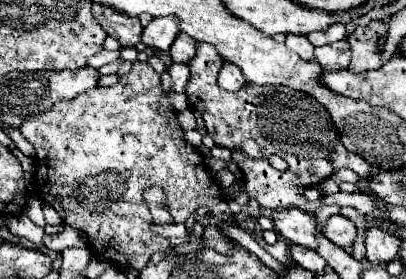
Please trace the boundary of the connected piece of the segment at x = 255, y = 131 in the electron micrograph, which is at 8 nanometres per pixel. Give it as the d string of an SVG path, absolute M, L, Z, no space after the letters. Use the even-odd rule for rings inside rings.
M197 43L197 53L189 63L191 79L185 89L185 95L189 107L201 113L205 129L211 131L211 139L215 145L227 147L233 151L233 155L239 155L235 151L235 145L243 143L245 139L255 139L259 143L261 149L259 159L249 157L235 161L245 175L245 189L249 197L257 199L261 207L265 209L275 209L275 205L285 207L285 199L279 201L279 189L285 191L285 195L289 195L289 187L315 187L323 179L331 177L335 169L341 167L349 167L359 177L369 175L371 165L343 147L331 115L317 99L289 87L255 83L247 83L237 93L229 93L217 85L219 67L221 67L219 53L207 43ZM269 153L281 155L287 161L289 169L285 173L275 171L267 161Z

